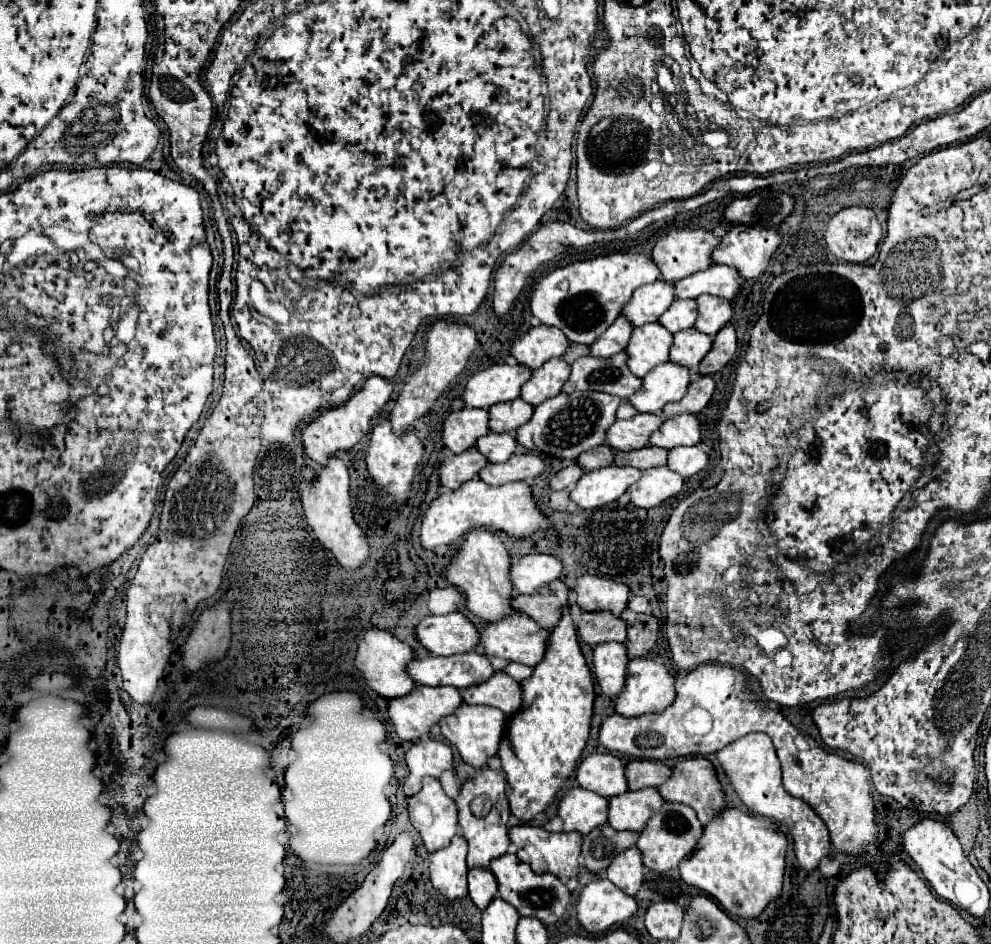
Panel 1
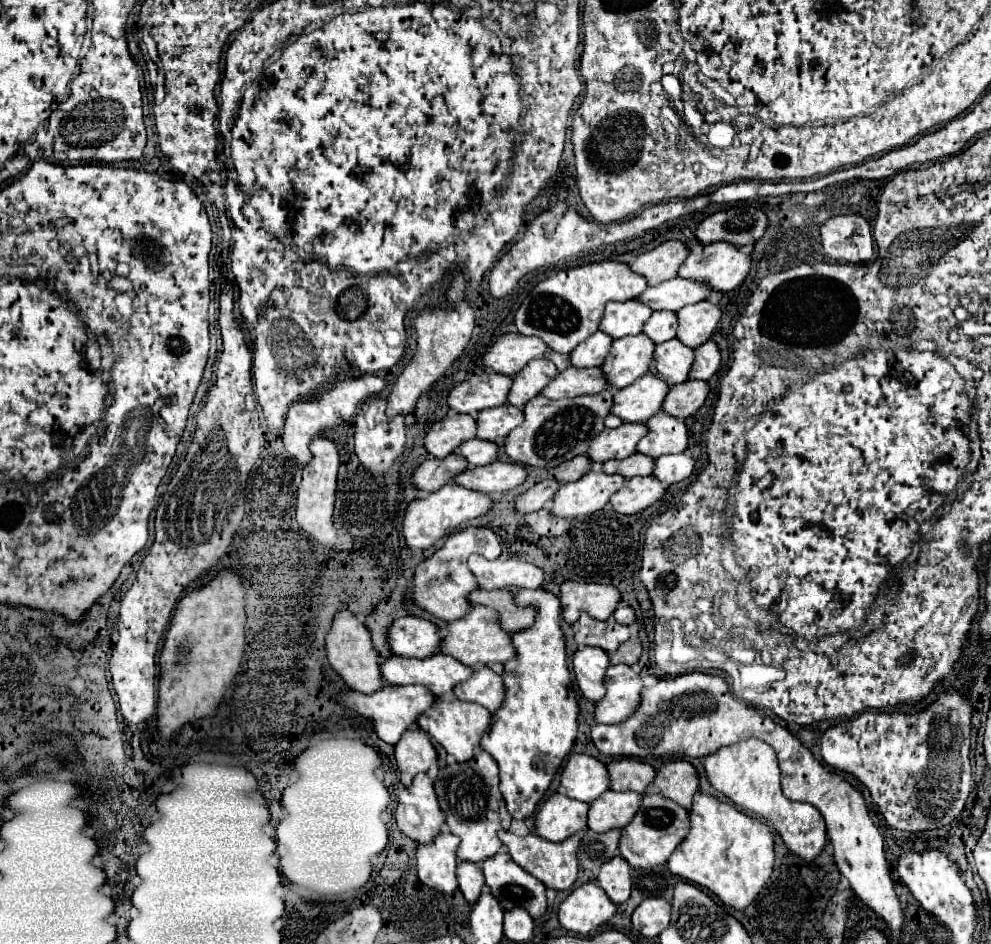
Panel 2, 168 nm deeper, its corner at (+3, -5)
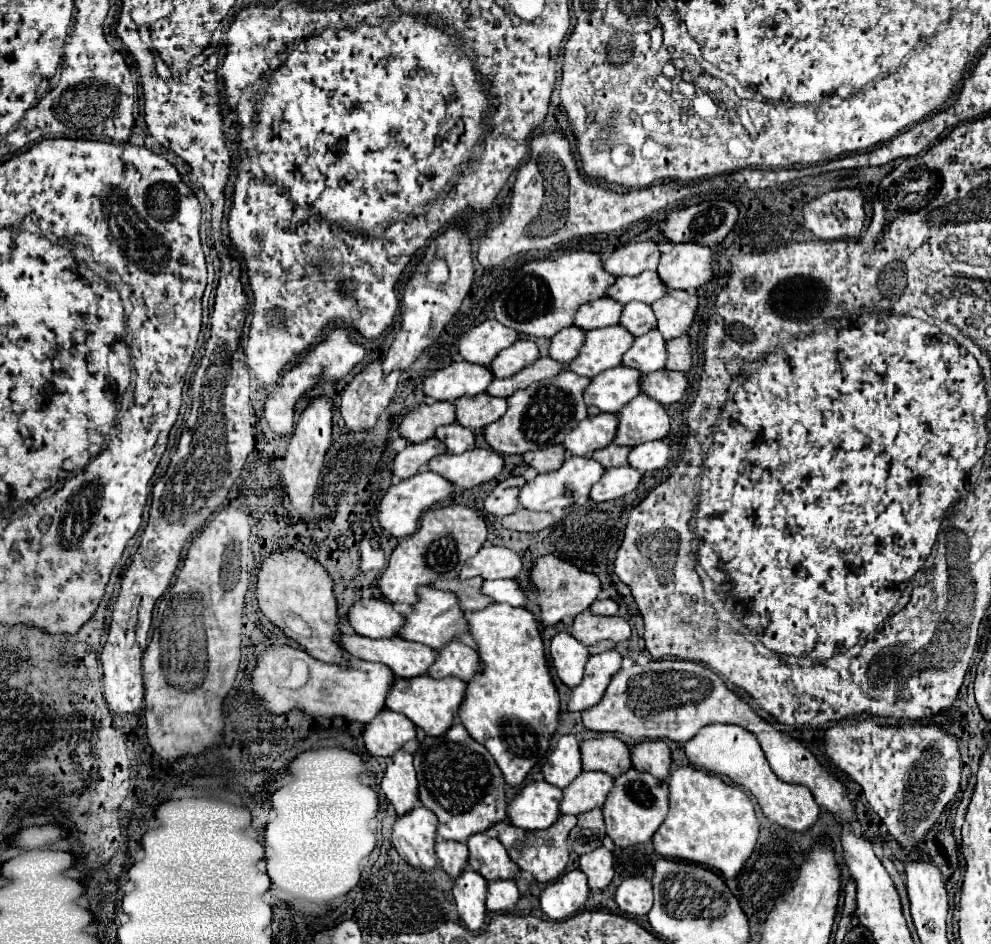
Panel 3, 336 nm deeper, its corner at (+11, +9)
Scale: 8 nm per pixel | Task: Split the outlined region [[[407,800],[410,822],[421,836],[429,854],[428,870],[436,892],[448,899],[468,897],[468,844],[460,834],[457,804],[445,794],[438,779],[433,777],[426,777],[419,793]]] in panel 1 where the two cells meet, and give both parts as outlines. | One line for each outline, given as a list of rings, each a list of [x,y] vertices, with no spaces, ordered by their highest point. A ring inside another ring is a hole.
[[[426,777],[422,789],[408,800],[408,812],[411,824],[421,836],[428,854],[442,851],[449,847],[451,840],[460,834],[458,807],[455,801],[443,791],[441,783],[433,777]]]
[[[458,834],[449,847],[429,855],[430,880],[436,892],[448,899],[468,897],[467,840]]]

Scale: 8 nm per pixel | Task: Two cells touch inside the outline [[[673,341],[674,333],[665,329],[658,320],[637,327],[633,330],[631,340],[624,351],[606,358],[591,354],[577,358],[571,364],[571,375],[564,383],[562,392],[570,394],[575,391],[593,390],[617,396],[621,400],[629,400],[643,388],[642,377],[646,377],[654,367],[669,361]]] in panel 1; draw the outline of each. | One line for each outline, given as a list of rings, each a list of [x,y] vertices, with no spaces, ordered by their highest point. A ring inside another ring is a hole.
[[[658,320],[635,328],[625,348],[629,354],[629,369],[637,377],[646,377],[654,367],[669,361],[673,341],[674,333],[665,329]]]
[[[625,350],[606,358],[591,354],[579,357],[571,364],[571,375],[564,383],[562,392],[570,394],[575,391],[593,390],[617,396],[621,400],[629,400],[643,388],[643,380],[632,373],[628,361],[629,354]]]

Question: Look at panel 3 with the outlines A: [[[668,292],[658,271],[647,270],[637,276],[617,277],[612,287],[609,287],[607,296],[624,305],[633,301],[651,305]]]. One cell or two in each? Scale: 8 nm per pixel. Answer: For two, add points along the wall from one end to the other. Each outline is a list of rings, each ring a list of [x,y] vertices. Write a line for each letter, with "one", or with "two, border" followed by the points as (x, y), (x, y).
A: one

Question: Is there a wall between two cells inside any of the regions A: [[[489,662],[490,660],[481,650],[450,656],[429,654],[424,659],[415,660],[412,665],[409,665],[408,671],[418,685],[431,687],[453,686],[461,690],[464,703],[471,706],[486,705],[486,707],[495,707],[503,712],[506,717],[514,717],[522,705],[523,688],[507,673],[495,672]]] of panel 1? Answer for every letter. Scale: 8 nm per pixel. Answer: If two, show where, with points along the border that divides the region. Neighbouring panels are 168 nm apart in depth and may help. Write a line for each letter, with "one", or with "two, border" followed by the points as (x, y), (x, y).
A: two, border (496, 672), (480, 683), (467, 686), (461, 690)

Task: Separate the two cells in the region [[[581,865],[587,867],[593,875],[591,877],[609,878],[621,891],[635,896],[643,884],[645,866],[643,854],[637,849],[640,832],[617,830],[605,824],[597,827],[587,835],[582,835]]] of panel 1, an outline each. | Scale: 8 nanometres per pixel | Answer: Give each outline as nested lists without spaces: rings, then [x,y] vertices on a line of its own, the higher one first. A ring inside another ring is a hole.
[[[605,824],[582,837],[581,865],[593,873],[591,877],[597,878],[605,876],[608,865],[619,853],[636,846],[640,832],[617,830]]]
[[[633,846],[615,857],[604,877],[609,878],[621,891],[635,896],[643,884],[644,870],[643,854],[637,846]]]

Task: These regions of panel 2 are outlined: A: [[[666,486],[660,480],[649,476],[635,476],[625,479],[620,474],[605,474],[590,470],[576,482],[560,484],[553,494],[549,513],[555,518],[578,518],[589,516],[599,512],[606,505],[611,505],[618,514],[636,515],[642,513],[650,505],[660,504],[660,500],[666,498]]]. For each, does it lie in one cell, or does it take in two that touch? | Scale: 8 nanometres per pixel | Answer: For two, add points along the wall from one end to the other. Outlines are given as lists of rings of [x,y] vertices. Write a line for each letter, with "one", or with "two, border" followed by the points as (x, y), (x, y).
A: two, border (626, 480), (609, 498), (609, 504)

